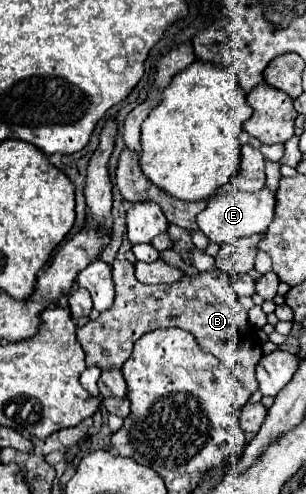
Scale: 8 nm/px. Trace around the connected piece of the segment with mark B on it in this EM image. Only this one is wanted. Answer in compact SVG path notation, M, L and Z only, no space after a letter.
M118 256L112 264L116 298L110 310L102 312L96 320L78 328L78 342L86 352L86 364L98 366L100 370L122 370L124 362L132 354L134 342L146 332L158 328L184 328L192 332L202 350L218 356L232 374L250 392L258 390L254 378L254 366L262 358L262 348L254 328L248 322L248 310L238 304L238 296L232 288L232 278L222 270L202 272L198 276L184 276L174 284L142 284L134 276L134 266Z

